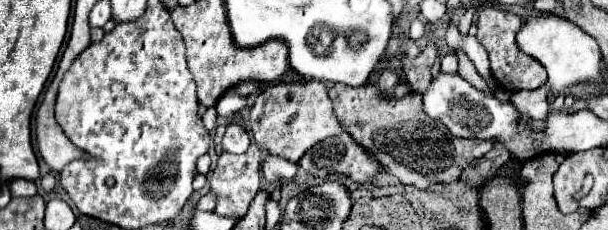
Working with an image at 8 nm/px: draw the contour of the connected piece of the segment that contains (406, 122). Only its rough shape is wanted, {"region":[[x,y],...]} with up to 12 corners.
{"region":[[329,93],[347,133],[401,183],[457,181],[497,145],[427,117],[419,93]]}

